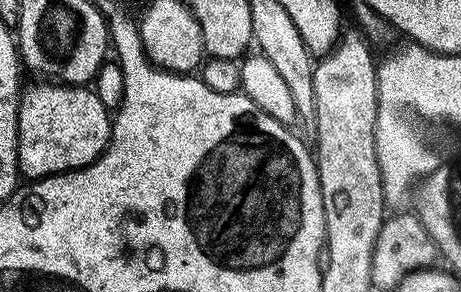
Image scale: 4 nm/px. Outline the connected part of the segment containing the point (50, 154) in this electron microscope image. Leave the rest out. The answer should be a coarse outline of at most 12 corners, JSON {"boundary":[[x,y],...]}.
{"boundary":[[88,86],[20,94],[18,162],[29,181],[104,153],[110,109]]}

